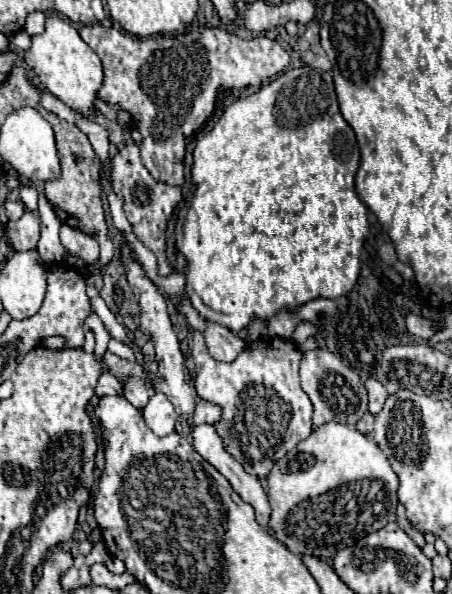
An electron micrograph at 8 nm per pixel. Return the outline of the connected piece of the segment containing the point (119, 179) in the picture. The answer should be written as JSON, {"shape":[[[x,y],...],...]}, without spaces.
{"shape":[[[127,142],[117,156],[111,158],[111,182],[113,182],[113,190],[115,194],[123,200],[123,210],[127,220],[133,226],[133,232],[137,234],[137,238],[157,256],[159,262],[159,274],[161,276],[169,276],[171,272],[175,272],[175,268],[171,266],[171,262],[167,260],[167,242],[165,242],[165,228],[167,222],[175,210],[175,206],[181,202],[181,188],[175,186],[167,186],[157,182],[155,178],[151,178],[151,174],[147,172],[147,168],[141,164],[141,156],[139,156],[139,146],[135,142]]]}

